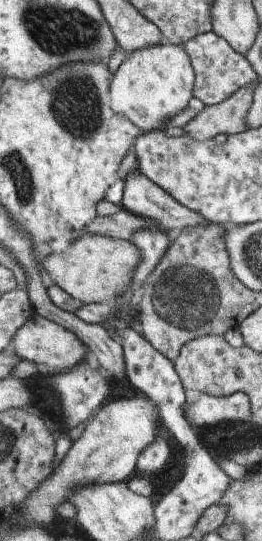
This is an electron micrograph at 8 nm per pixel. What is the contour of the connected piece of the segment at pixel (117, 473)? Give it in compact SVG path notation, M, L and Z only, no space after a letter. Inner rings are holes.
M140 392L131 398L121 398L111 403L104 403L89 418L81 433L81 437L73 442L61 463L53 469L39 485L36 496L29 502L37 520L45 525L45 519L50 514L45 505L54 499L59 506L67 502L71 495L71 487L79 487L83 483L116 483L127 481L135 475L136 461L139 453L147 449L161 432L161 415L157 403Z

